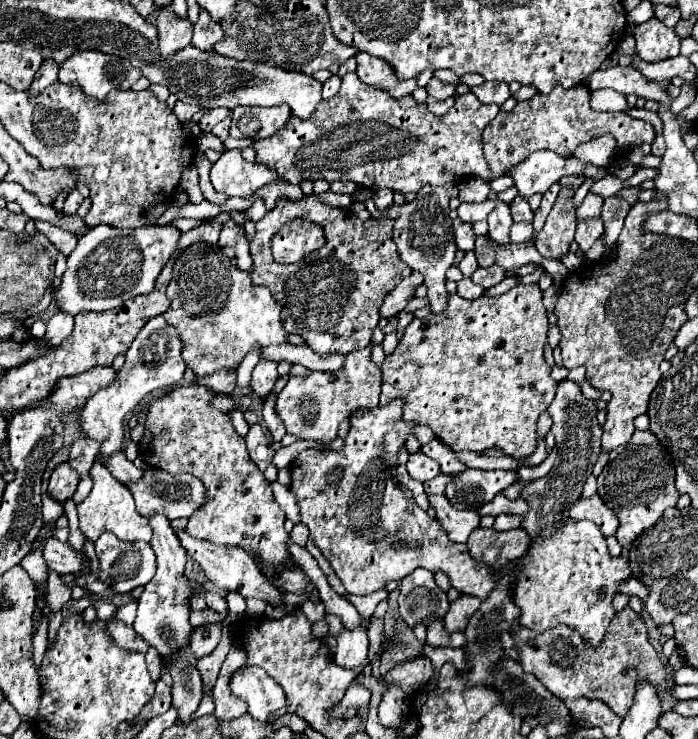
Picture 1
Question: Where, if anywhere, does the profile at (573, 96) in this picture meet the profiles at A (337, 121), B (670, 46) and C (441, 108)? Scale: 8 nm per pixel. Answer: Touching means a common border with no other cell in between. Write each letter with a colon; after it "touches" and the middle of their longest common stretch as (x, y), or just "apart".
A: touches (483, 145)
B: apart
C: apart

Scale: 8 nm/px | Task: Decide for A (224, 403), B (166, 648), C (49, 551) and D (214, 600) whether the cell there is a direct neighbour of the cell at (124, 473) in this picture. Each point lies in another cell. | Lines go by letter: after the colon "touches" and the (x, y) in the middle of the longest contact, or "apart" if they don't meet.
A: apart
B: apart
C: apart
D: apart

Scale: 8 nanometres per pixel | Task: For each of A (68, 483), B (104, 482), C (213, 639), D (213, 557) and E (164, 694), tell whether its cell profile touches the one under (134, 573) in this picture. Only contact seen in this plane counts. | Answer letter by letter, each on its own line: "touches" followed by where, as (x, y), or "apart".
A: apart
B: touches (121, 538)
C: apart
D: apart
E: apart

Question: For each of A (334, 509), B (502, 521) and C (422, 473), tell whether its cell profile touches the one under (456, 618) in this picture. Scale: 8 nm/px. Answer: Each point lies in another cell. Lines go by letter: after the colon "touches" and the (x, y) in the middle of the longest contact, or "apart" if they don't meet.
A: touches (472, 595)
B: apart
C: apart

